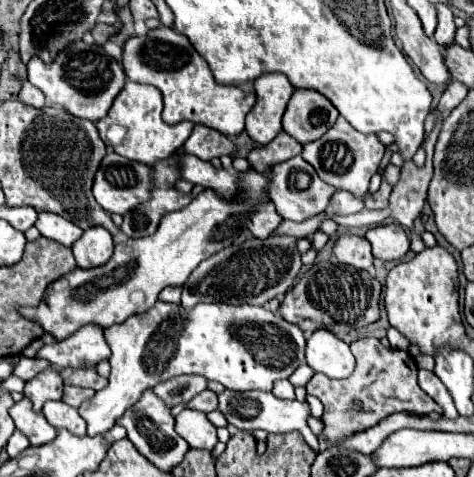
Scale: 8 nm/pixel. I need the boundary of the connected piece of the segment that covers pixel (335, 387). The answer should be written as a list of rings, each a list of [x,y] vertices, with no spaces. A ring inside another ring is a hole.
[[[360,338],[352,342],[352,346],[358,360],[356,370],[350,378],[330,380],[324,374],[314,374],[312,380],[306,384],[308,394],[316,396],[324,404],[324,436],[330,442],[336,442],[336,438],[344,438],[344,434],[366,430],[394,412],[410,412],[420,416],[442,412],[440,406],[418,386],[418,366],[408,352],[384,348],[378,338]]]

